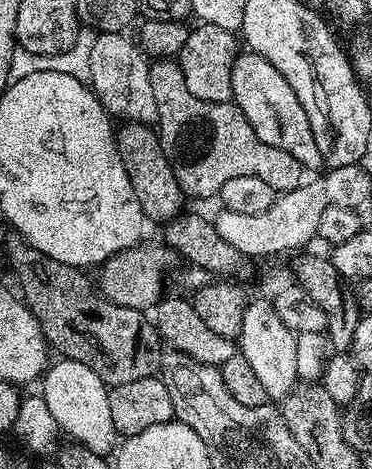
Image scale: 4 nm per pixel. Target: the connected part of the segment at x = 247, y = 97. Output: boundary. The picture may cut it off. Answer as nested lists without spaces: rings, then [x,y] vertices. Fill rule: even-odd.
[[[245,49],[238,54],[231,71],[232,102],[247,117],[251,129],[255,129],[255,137],[266,145],[275,145],[275,149],[283,149],[291,153],[295,161],[306,172],[322,166],[319,145],[315,145],[315,133],[311,133],[311,121],[307,121],[307,109],[299,105],[299,97],[295,97],[295,89],[287,85],[287,77],[271,65],[262,55]]]

